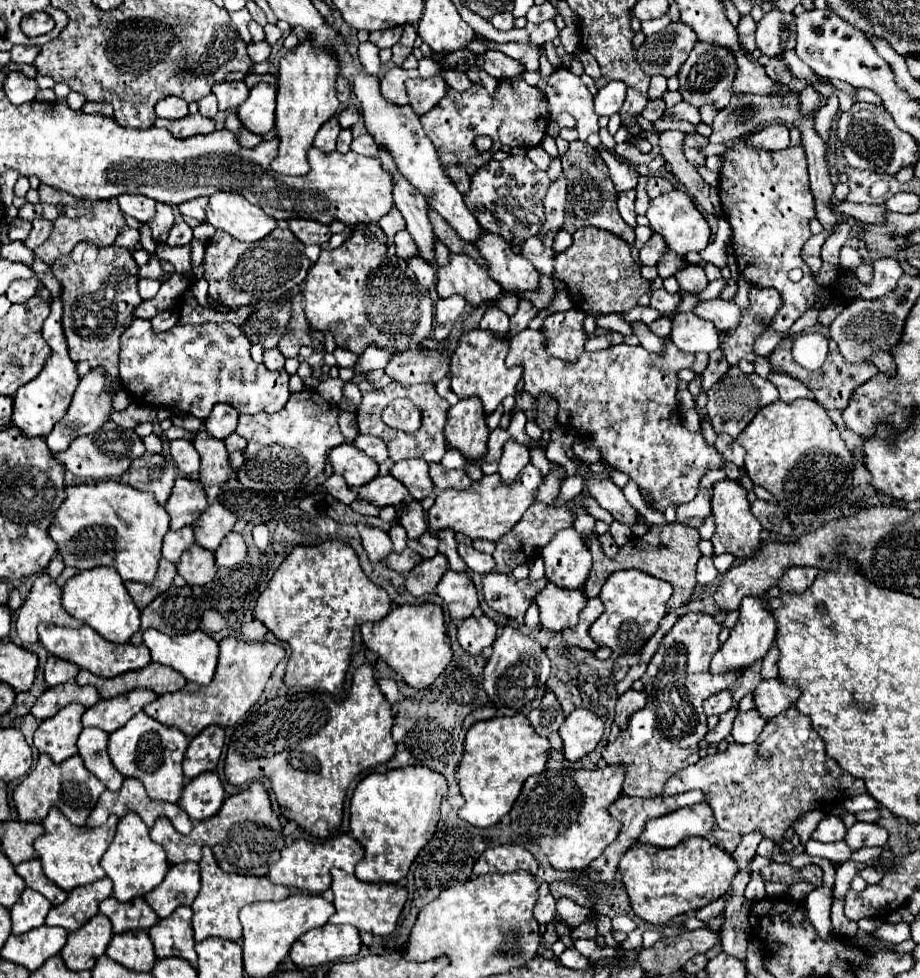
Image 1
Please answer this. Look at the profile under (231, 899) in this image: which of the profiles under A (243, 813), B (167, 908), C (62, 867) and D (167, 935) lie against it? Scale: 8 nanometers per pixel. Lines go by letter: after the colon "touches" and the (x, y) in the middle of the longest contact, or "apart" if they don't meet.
A: touches (222, 868)
B: touches (200, 885)
C: apart
D: touches (191, 925)

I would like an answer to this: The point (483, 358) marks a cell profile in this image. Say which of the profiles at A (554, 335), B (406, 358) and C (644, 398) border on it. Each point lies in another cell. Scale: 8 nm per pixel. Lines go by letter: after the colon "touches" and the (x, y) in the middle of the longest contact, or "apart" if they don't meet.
A: apart
B: touches (450, 356)
C: touches (515, 365)

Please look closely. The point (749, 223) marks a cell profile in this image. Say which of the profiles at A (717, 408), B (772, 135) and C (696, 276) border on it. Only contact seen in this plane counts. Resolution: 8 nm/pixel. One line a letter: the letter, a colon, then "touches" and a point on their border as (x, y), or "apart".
A: apart
B: touches (764, 148)
C: apart

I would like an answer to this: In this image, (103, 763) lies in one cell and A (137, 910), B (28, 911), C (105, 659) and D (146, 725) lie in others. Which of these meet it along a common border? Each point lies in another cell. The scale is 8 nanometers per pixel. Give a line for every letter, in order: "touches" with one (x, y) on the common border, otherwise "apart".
A: apart
B: apart
C: apart
D: touches (110, 758)

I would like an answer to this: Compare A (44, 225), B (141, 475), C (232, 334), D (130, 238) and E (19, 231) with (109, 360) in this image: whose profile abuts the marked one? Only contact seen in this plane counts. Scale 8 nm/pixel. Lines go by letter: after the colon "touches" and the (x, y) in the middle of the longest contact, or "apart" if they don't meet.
A: apart
B: apart
C: touches (119, 348)
D: touches (122, 247)
E: apart

